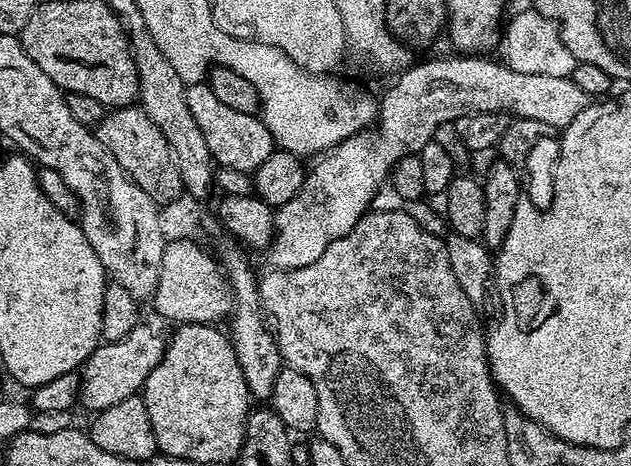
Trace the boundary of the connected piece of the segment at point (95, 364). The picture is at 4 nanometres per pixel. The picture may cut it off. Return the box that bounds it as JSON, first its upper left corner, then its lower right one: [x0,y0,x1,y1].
[80,324,167,412]

